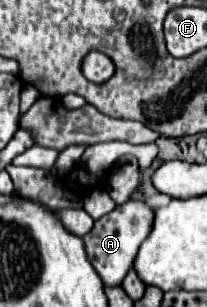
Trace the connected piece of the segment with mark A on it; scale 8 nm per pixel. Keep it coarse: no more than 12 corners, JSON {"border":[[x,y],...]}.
{"border":[[127,200],[83,236],[105,286],[119,286],[155,210]]}

